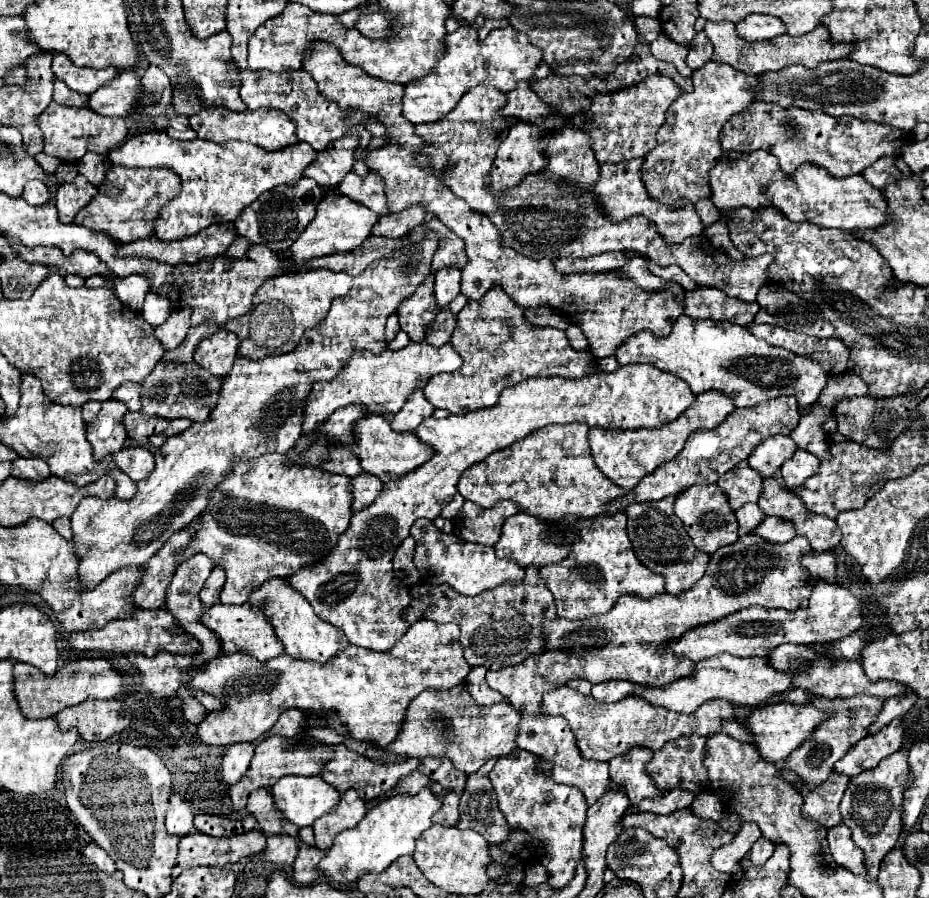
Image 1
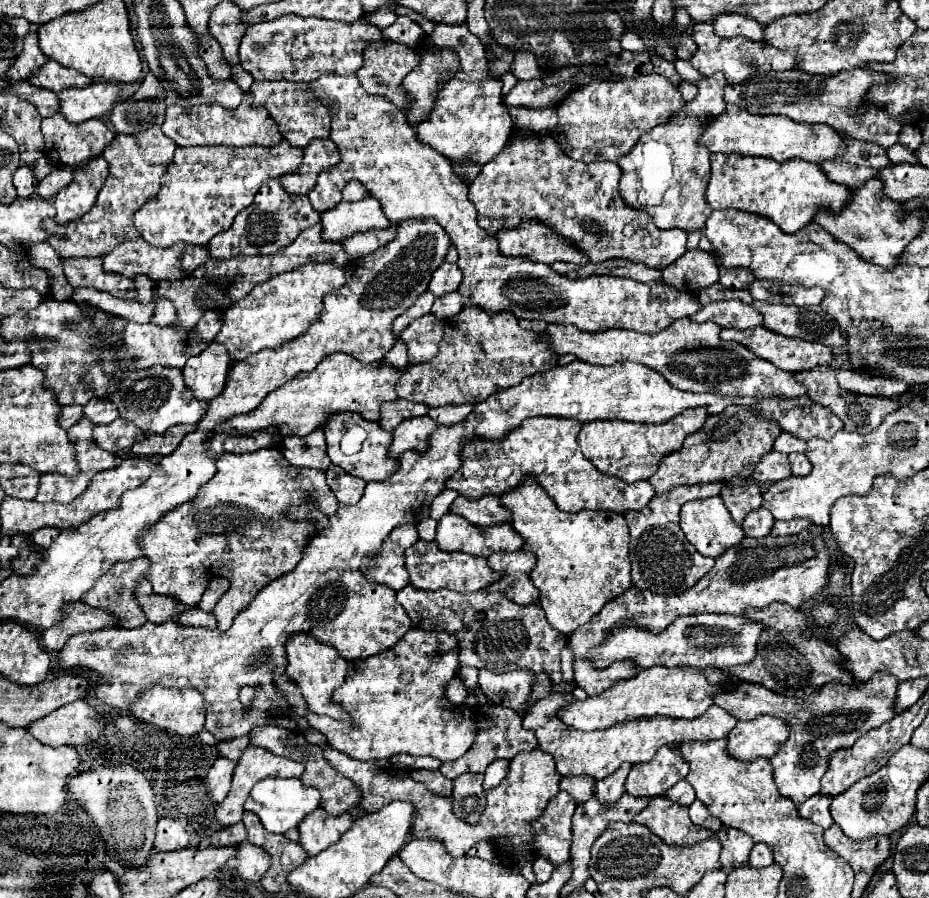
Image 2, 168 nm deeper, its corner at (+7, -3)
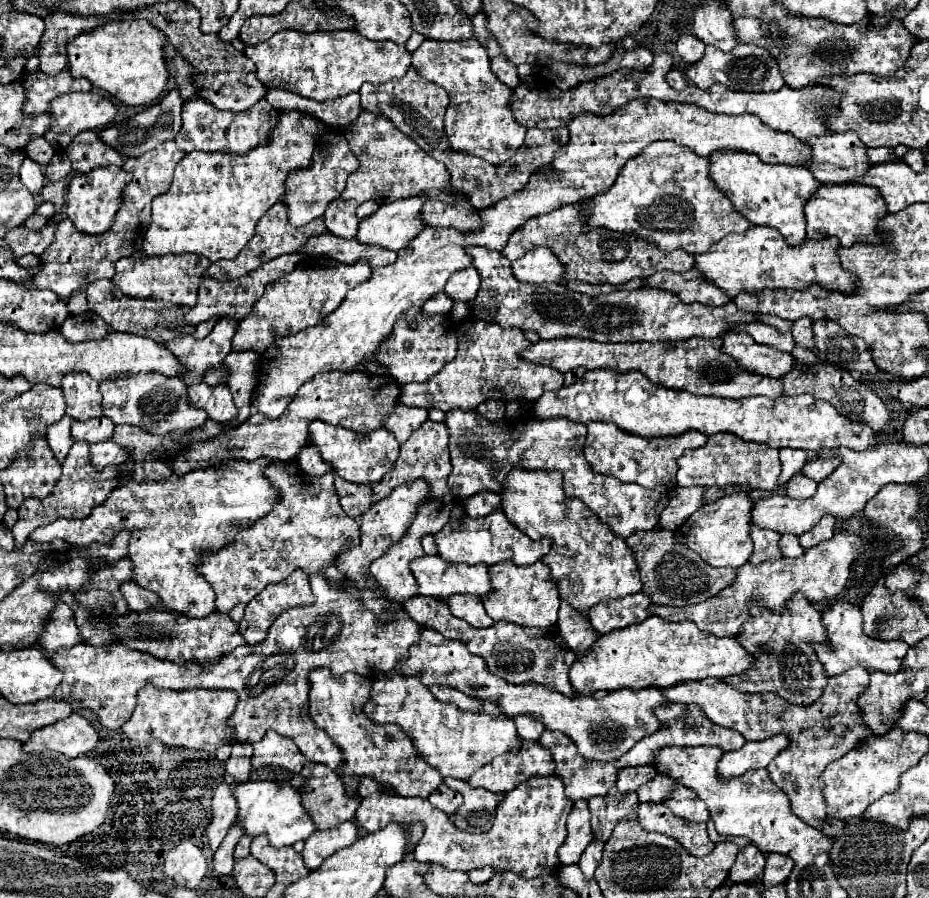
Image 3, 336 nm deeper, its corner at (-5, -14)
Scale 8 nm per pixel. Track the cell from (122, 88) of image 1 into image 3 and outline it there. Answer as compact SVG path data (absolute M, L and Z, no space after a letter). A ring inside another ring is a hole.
M92 90L92 92L68 92L68 94L62 94L62 96L54 98L46 112L54 120L48 128L48 132L44 134L44 138L48 140L48 144L54 150L64 150L76 134L80 134L84 130L98 130L98 128L108 126L116 116L116 106L96 90Z

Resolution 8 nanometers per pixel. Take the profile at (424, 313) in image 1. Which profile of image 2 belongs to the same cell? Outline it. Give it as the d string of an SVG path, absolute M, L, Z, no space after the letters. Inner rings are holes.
M398 339L394 343L394 347L384 355L384 361L392 367L400 367L404 369L408 365L408 349L406 349L406 343L402 339Z

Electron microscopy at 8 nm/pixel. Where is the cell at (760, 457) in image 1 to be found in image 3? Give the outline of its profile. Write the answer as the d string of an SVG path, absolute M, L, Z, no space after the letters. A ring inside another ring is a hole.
M794 474L792 480L788 480L788 484L786 484L786 494L796 500L806 500L806 498L814 496L816 488L818 488L818 482L806 478L804 474Z

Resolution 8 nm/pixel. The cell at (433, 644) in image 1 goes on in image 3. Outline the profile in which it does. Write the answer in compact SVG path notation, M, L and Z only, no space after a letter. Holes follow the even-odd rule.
M390 672L390 676L382 676L371 681L372 698L364 706L364 712L370 720L376 724L398 724L402 730L406 730L408 736L414 738L414 746L422 754L422 758L434 766L442 776L454 776L460 780L468 780L478 768L490 764L496 756L506 752L518 752L522 748L522 738L516 732L514 720L508 716L492 716L492 714L478 714L478 712L464 712L454 704L438 702L430 690L420 682L420 678L412 676L400 676L396 672Z

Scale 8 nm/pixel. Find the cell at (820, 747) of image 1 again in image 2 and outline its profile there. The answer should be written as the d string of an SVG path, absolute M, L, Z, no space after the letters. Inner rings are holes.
M880 675L880 679L860 683L860 687L828 683L820 691L800 699L778 695L758 683L748 683L748 687L736 687L736 691L720 695L716 705L724 707L740 721L754 719L754 715L776 715L790 723L790 737L770 759L770 763L774 767L774 783L778 785L780 795L790 797L796 805L800 805L820 791L820 779L826 773L828 757L834 751L852 747L866 731L880 727L884 721L894 717L892 703L896 697L896 687L896 679L890 675Z

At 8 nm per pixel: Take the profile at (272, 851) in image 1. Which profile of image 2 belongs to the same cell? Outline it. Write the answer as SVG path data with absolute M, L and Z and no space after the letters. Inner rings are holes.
M248 841L238 845L238 873L248 881L260 881L270 867L270 855L262 847L256 847Z

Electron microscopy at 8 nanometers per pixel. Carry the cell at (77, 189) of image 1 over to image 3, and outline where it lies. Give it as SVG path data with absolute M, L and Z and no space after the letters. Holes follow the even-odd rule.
M102 166L86 174L72 176L66 192L66 214L72 224L84 234L102 234L114 224L114 216L122 204L124 186L132 180L132 174L120 166Z

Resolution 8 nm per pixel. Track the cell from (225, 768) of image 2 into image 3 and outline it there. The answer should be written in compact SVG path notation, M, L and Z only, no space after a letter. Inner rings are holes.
M222 782L214 790L212 798L212 822L206 830L208 846L212 852L218 850L224 836L228 834L230 826L236 820L236 798L232 798L232 790L228 790L228 782Z

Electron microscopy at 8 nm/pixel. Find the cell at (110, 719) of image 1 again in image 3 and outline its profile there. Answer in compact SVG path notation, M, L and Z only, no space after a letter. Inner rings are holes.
M72 712L50 726L34 730L32 736L22 744L22 750L26 754L52 750L68 758L76 758L88 754L98 744L98 740L96 728L82 714Z

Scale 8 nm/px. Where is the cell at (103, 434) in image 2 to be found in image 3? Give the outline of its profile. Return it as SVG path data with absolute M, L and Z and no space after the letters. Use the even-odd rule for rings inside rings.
M112 440L98 442L98 444L90 446L90 464L94 466L94 470L104 470L106 466L122 464L128 458L130 458L130 454Z

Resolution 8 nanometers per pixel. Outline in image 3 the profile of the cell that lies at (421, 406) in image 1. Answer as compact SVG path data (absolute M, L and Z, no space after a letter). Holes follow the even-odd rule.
M396 402L394 408L390 410L390 414L384 420L384 428L390 430L390 432L394 432L396 440L400 444L404 444L410 438L410 434L422 422L426 422L426 418L428 418L428 410L424 410L424 408L412 408L412 406L406 406L402 402Z

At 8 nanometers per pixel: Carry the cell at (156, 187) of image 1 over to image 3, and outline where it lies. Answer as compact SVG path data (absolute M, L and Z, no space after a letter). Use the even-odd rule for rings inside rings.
M170 140L170 142L160 144L154 150L146 152L140 158L132 158L128 170L132 172L134 178L124 190L124 202L116 214L114 226L104 234L90 236L90 234L82 234L82 232L74 230L74 224L70 220L58 222L56 232L54 232L54 242L38 256L40 270L28 268L28 274L32 278L32 282L28 286L30 288L48 288L60 300L66 302L76 292L84 292L86 286L96 280L100 280L100 278L110 280L116 260L120 260L124 256L132 256L142 250L144 234L150 226L150 214L152 214L150 204L156 196L164 194L170 188L174 168L184 156L186 154L182 150L178 150L176 144Z

